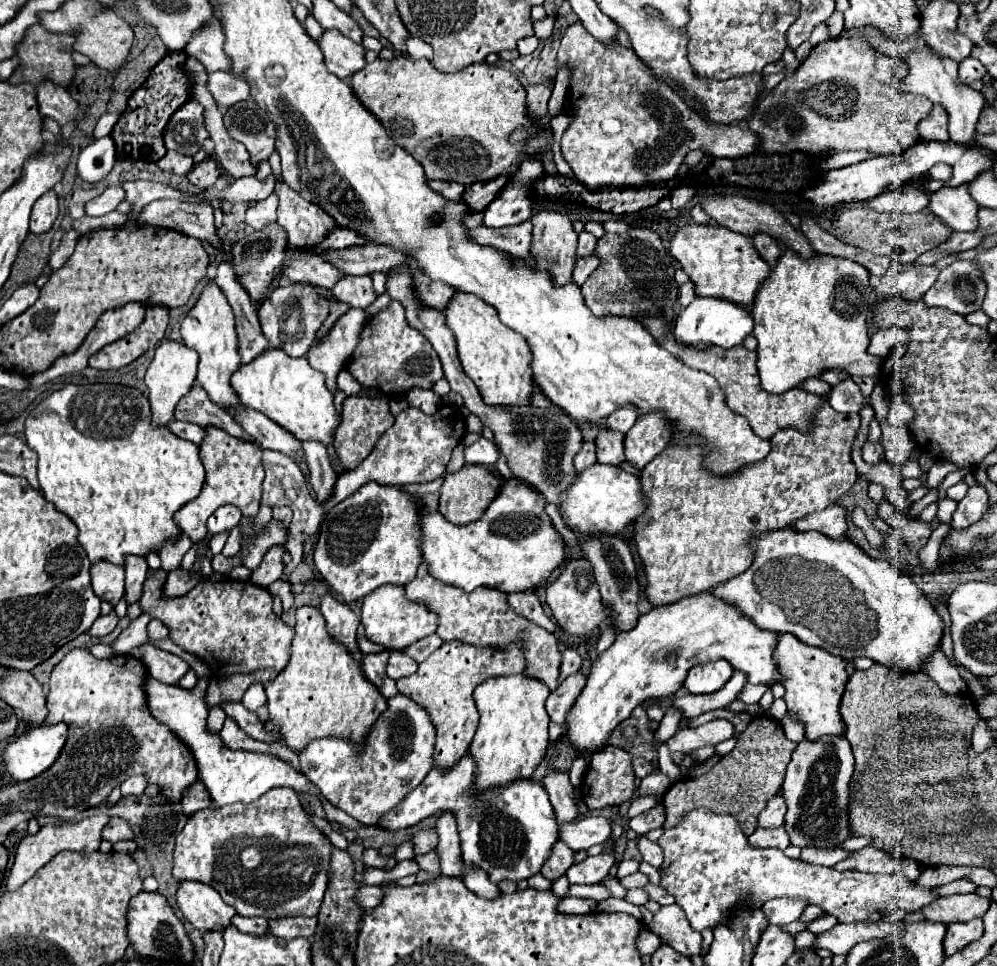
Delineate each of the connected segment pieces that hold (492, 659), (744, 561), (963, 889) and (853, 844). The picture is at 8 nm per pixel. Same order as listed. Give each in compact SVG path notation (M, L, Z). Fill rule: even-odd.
M444 642L418 666L418 670L412 676L396 680L398 694L408 696L418 706L422 706L436 728L432 768L442 768L444 772L448 772L448 768L458 764L464 752L468 752L478 724L478 710L472 698L474 688L492 676L512 676L522 672L524 652L520 652L520 646L496 652L488 648L472 648L470 644L460 642Z
M824 402L810 434L796 432L794 428L776 432L776 436L770 440L772 452L764 460L744 466L736 474L724 478L714 478L702 468L704 452L700 452L700 448L684 448L678 446L676 440L668 442L666 450L656 456L640 474L640 494L646 508L634 522L634 542L648 578L648 602L652 606L664 606L678 602L684 596L708 592L708 588L714 588L750 568L754 558L750 542L754 538L772 530L782 530L800 516L834 504L856 482L856 466L850 450L858 428L860 416L832 412L830 404Z
M956 880L956 882L950 882L946 886L936 886L932 888L934 892L940 892L940 896L950 896L950 894L970 894L976 890L976 884L970 882L970 880Z
M852 836L852 840L848 840L848 844L842 844L842 848L852 852L852 850L862 850L870 844L872 844L872 838L868 838L868 836Z

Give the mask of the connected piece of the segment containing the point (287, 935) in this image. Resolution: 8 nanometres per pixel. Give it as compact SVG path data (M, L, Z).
M288 918L288 920L274 920L272 922L272 934L284 940L294 938L312 938L318 928L318 918Z

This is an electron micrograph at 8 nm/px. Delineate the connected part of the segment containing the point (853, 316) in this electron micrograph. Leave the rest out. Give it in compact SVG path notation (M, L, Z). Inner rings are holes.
M786 250L774 270L770 272L768 280L764 280L760 294L756 294L752 306L754 318L754 336L758 336L758 376L766 392L770 394L784 394L792 388L798 388L804 380L820 376L824 370L842 370L850 376L876 376L882 370L882 360L874 358L866 352L870 338L868 338L868 312L870 312L870 274L864 266L836 258L836 256L822 256L802 260L796 252Z

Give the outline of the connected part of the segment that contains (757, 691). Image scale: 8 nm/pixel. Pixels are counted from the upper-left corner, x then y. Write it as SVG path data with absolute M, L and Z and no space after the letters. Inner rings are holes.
M746 684L746 686L740 690L738 700L746 702L746 704L756 704L766 690L768 690L768 686L764 686L764 684L756 684L756 686L754 686L754 684Z

